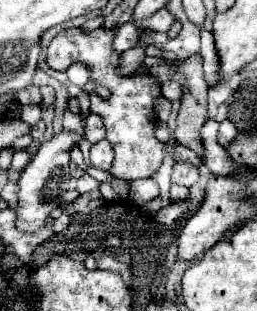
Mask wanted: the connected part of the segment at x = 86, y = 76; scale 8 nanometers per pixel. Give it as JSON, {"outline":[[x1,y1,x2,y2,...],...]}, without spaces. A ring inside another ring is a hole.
{"outline":[[82,62,72,64,72,66,66,70,66,74,68,74,68,80,70,80,72,84,80,86,80,88,90,80,90,70,88,70,88,66,82,66]]}

